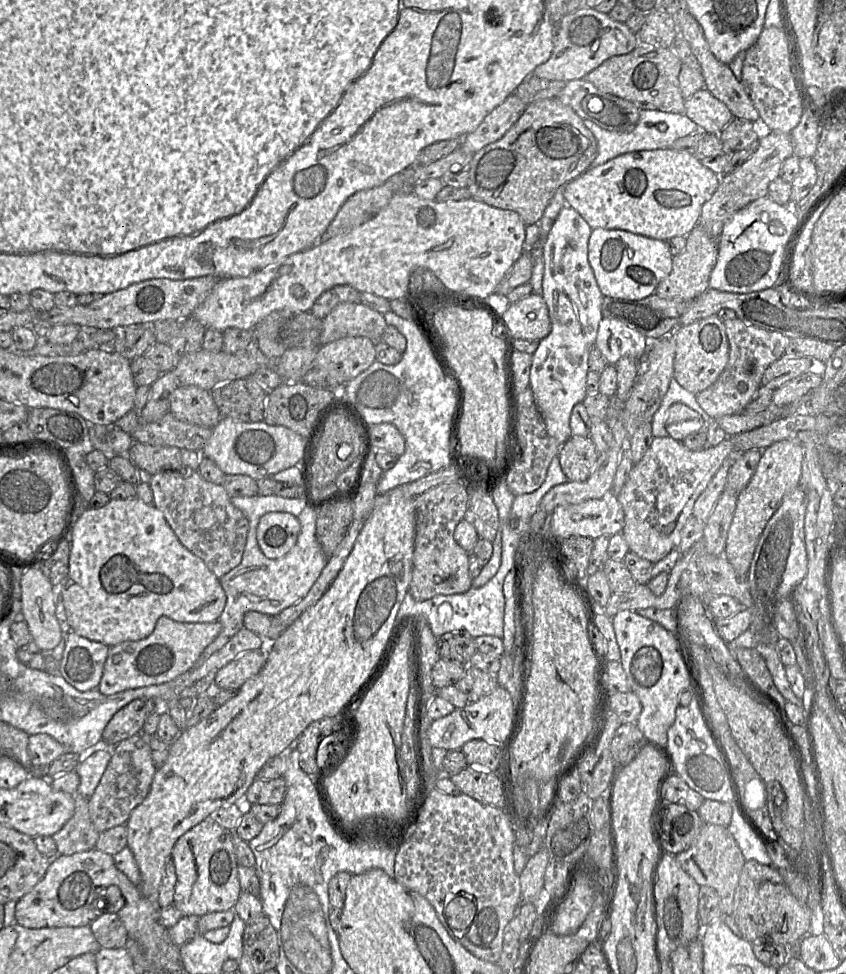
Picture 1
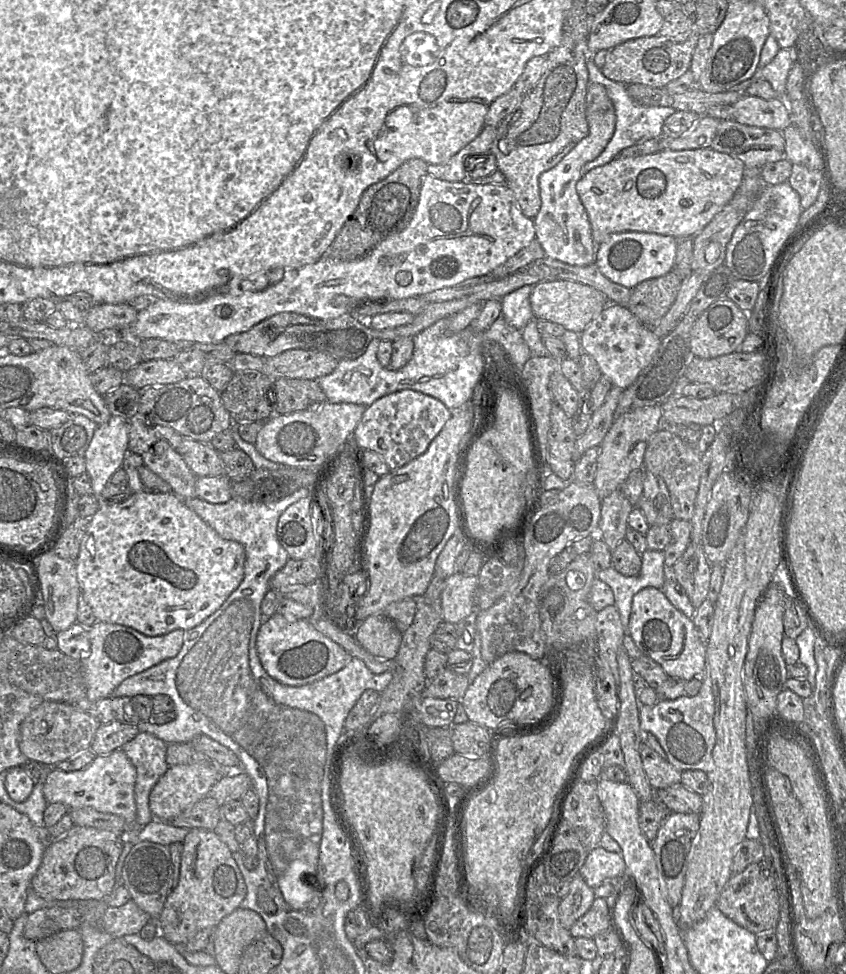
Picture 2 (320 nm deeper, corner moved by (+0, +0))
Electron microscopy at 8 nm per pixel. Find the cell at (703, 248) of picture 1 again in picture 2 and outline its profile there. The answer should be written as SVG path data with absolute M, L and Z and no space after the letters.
M673 271L645 280L631 290L627 308L642 324L654 327L669 311L681 285L681 279Z

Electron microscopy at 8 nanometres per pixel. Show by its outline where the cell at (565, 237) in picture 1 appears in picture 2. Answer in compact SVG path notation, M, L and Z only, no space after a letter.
M589 83L586 95L586 118L589 134L582 139L555 167L545 171L539 178L541 208L533 219L536 240L545 251L546 258L558 260L573 266L595 263L596 244L591 224L576 190L585 164L595 160L613 137L616 127L616 113L606 88L598 83Z

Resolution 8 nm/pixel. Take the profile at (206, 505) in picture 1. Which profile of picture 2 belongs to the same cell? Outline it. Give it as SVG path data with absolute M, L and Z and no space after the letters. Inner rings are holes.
M164 441L157 442L150 450L142 454L144 465L149 468L152 472L161 477L166 481L171 491L180 498L195 498L196 491L195 485L197 477L190 470L183 457L173 449L168 443ZM164 449L164 453L157 456L158 450Z

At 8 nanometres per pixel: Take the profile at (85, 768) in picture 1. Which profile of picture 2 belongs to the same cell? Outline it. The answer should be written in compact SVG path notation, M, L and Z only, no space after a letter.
M142 731L122 747L137 771L135 802L139 830L155 819L149 808L149 795L169 768L166 761L167 745L151 733Z

